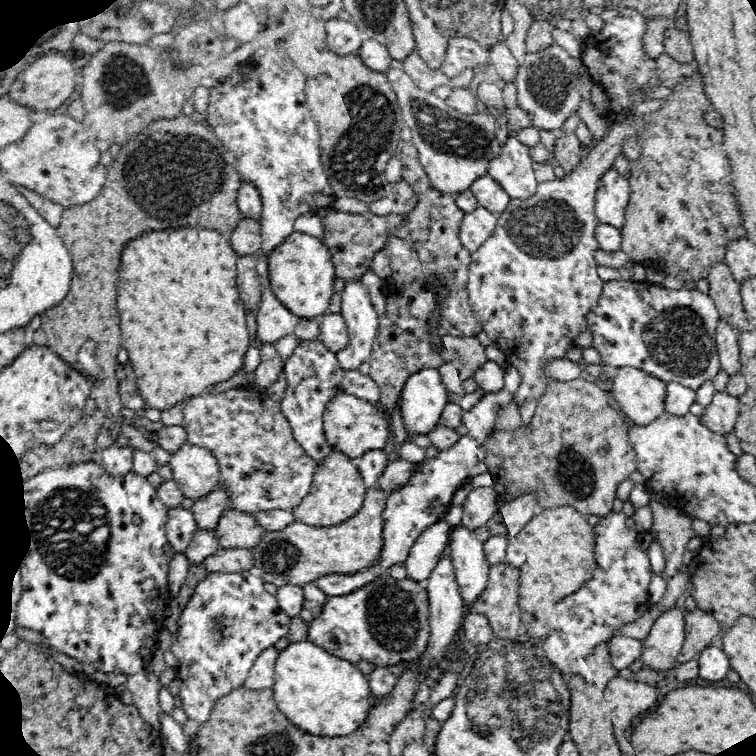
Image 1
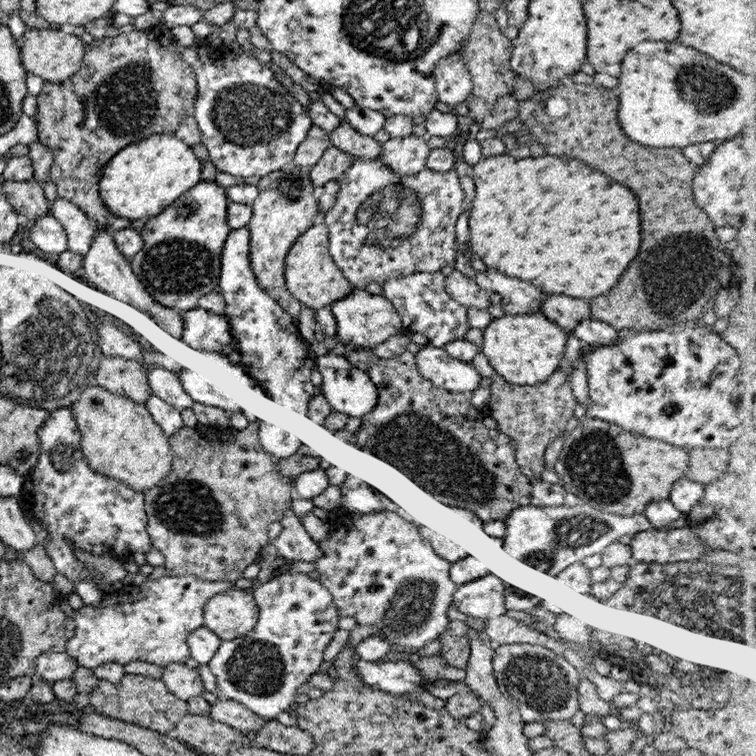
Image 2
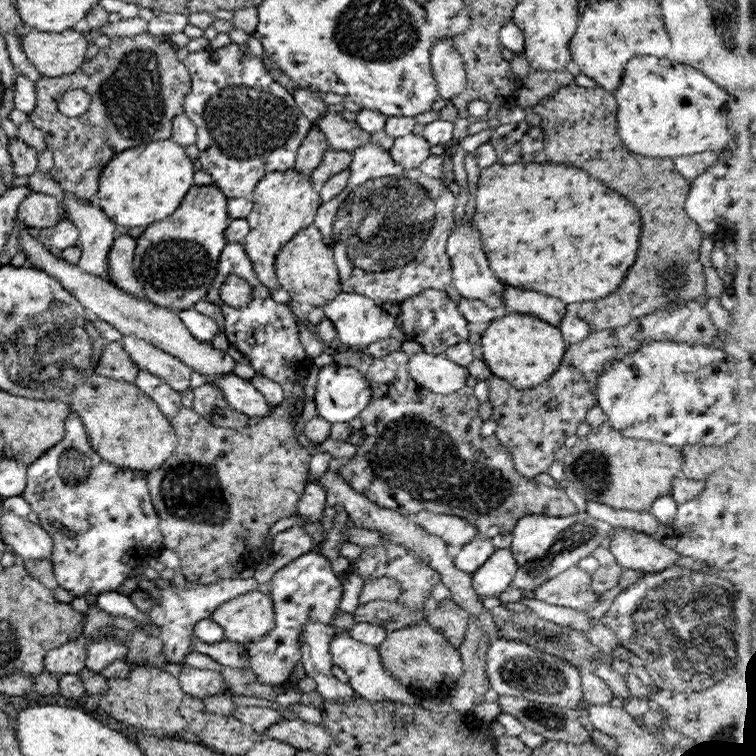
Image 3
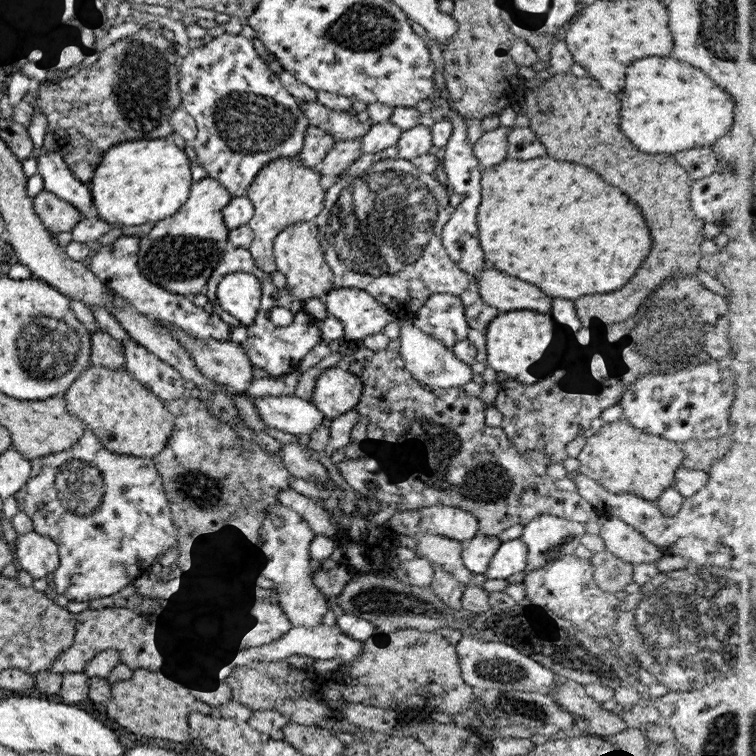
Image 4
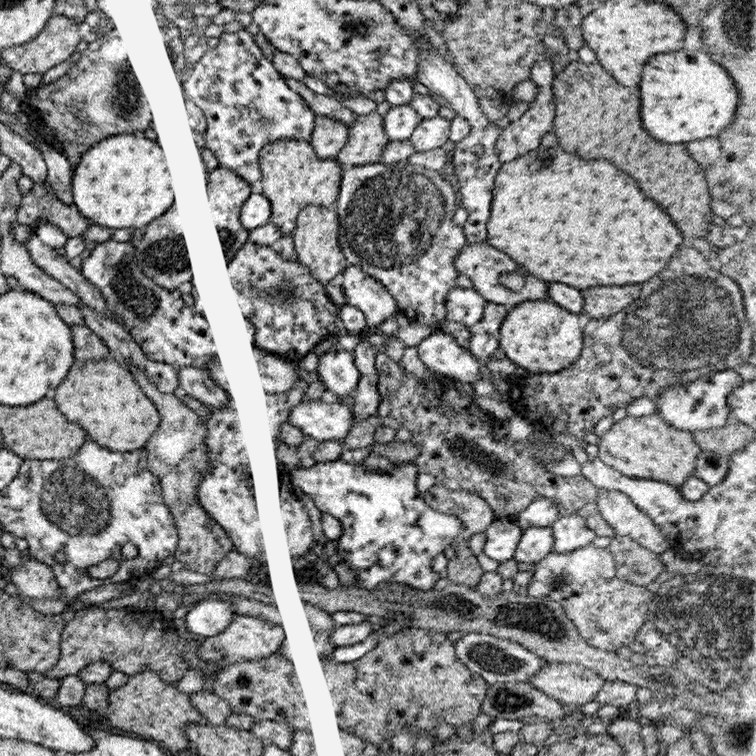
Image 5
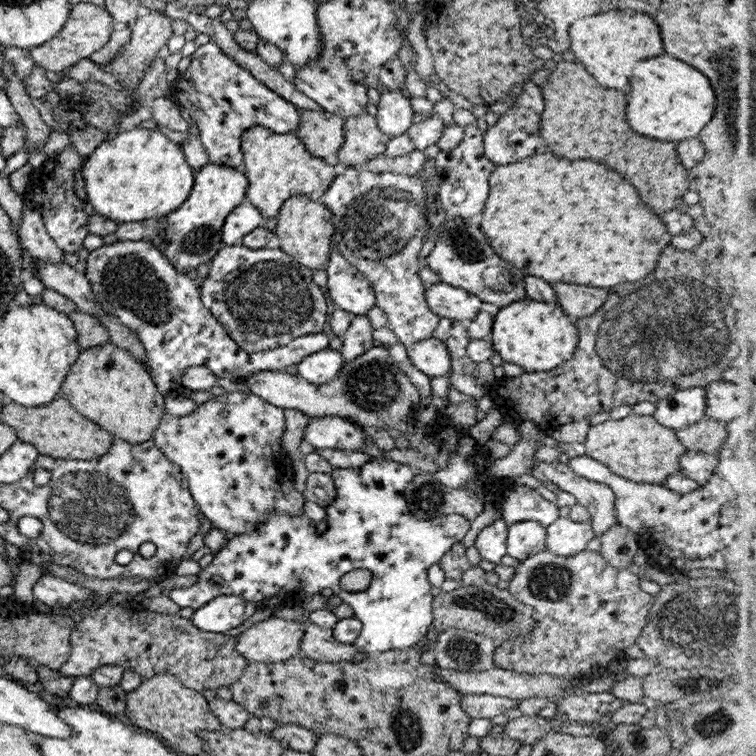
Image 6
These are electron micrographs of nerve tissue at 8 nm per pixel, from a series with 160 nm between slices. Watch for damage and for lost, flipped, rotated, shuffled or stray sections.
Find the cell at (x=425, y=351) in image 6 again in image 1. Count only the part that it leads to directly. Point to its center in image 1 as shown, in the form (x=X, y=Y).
(x=358, y=309)

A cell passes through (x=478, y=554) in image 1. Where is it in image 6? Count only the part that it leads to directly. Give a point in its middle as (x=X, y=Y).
(x=336, y=433)

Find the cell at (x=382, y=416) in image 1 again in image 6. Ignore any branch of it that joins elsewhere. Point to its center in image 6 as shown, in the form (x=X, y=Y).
(x=349, y=289)

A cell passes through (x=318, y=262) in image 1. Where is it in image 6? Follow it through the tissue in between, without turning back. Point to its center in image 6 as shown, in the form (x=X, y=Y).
(x=539, y=337)

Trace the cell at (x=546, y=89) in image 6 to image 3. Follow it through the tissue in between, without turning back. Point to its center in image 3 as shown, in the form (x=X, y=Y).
(x=578, y=125)

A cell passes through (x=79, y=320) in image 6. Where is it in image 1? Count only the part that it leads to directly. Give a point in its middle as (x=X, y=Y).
(x=498, y=602)

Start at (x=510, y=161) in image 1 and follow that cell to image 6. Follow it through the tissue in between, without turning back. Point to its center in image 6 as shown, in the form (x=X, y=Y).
(x=525, y=538)

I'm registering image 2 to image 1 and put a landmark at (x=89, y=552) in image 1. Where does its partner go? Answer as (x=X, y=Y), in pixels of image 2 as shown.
(x=379, y=34)

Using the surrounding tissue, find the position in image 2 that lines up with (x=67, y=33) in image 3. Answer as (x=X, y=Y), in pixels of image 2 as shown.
(x=68, y=31)

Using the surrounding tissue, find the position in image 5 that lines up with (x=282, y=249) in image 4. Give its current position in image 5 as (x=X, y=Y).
(x=299, y=245)

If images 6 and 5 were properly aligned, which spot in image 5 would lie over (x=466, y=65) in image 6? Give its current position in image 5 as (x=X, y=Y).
(x=481, y=61)

